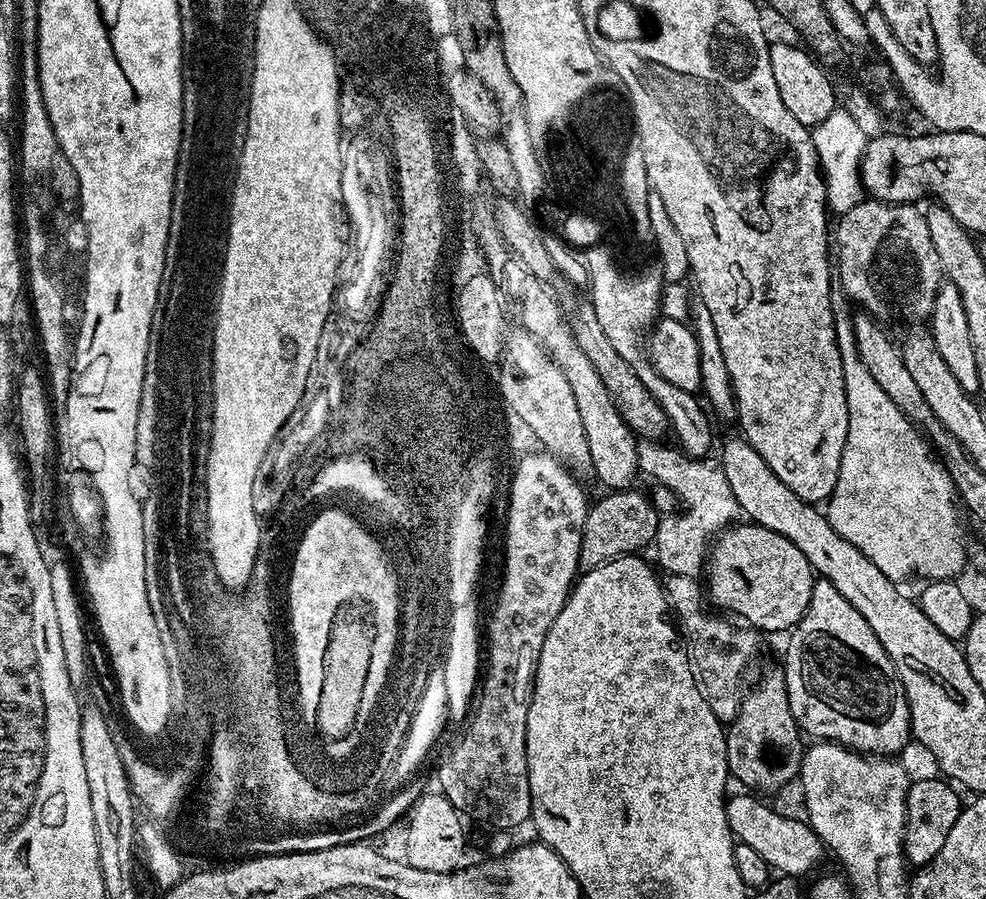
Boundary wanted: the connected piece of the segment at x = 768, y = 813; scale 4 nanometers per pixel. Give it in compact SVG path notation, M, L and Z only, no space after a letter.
M752 794L744 795L748 796L729 795L724 806L733 837L739 843L750 846L750 850L754 850L754 854L758 854L758 858L765 860L769 869L781 877L801 878L810 875L823 862L826 849L818 834L808 825L807 819L795 820L792 816L783 816L770 805L763 804L760 801L763 799Z

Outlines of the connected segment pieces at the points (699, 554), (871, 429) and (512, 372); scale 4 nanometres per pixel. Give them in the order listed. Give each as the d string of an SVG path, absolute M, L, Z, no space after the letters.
M640 440L636 446L640 472L652 476L655 483L668 486L683 506L675 514L661 517L653 545L665 573L697 577L705 567L706 551L711 540L739 517L737 498L717 457L690 457L677 447L674 449L666 445Z
M833 287L830 306L836 345L840 347L842 358L848 407L848 433L842 466L838 482L826 501L826 515L830 526L834 526L834 530L838 530L842 538L846 538L846 542L854 542L854 546L858 546L858 550L862 550L862 554L866 554L866 558L870 558L870 562L874 562L874 566L878 566L878 570L882 570L882 574L886 574L886 578L891 580L904 582L907 576L925 576L924 580L929 582L959 577L968 552L964 549L964 528L960 525L962 508L950 474L934 455L920 428L909 421L881 386L874 382L873 375L859 357L852 325L854 312L843 288Z
M516 330L503 345L499 364L499 395L503 403L508 403L516 411L517 418L540 439L539 447L543 451L557 456L577 477L591 477L590 446L586 446L586 430L582 430L582 418L574 403L574 393L570 391L570 382L566 382L566 374L562 374L544 345L529 332Z

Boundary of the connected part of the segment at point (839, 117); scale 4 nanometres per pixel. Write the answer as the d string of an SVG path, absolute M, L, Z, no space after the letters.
M844 106L837 107L836 111L830 114L830 118L811 129L816 157L820 160L820 171L824 173L822 196L833 213L836 211L836 214L843 214L854 210L854 206L858 206L860 201L865 199L864 184L860 181L860 160L864 157L864 148L869 137L860 136L863 132L863 126Z

